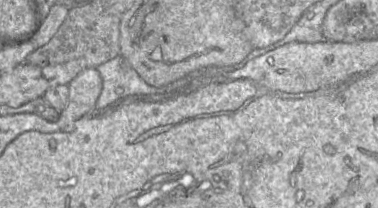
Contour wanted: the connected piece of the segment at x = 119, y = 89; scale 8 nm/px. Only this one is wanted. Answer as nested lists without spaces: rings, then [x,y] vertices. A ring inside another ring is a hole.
[[[122,55],[96,67],[102,78],[102,91],[96,109],[105,109],[126,97],[148,97],[170,94],[145,82]]]

